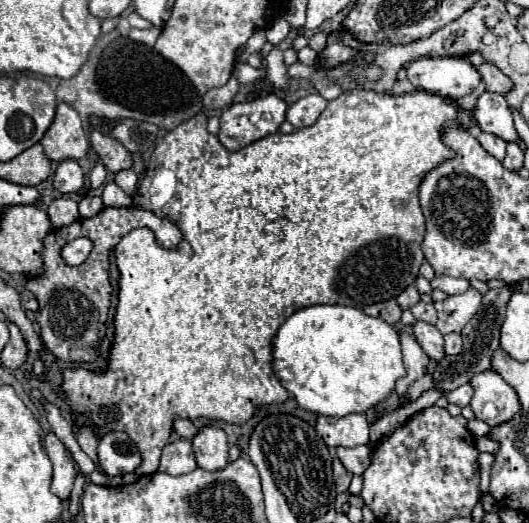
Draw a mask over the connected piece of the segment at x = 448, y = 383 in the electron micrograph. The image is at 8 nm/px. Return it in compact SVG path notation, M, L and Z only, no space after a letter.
M508 288L490 290L488 294L484 294L480 310L472 316L472 320L462 330L462 340L464 340L462 352L458 356L446 356L440 364L436 364L436 368L434 368L436 388L452 392L454 388L466 384L474 374L490 370L490 366L492 366L490 364L492 362L492 354L500 346L500 342L498 342L500 340L500 326L502 326L504 312L506 312L506 302L508 302L510 296L512 296L512 290L508 290Z

